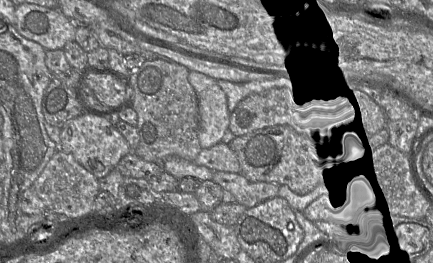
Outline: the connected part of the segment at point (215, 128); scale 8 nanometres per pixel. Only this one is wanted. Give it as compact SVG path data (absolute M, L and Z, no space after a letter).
M189 71L188 80L199 105L198 140L202 149L221 142L229 129L227 96L217 80L197 71Z

